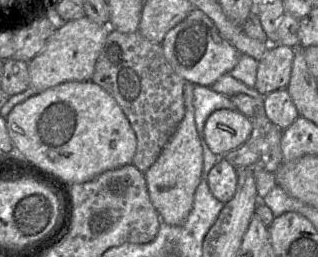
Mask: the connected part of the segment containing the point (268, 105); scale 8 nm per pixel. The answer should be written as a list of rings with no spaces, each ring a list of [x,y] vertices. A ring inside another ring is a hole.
[[[286,88],[275,90],[265,95],[264,108],[268,123],[282,130],[289,127],[299,116]]]

